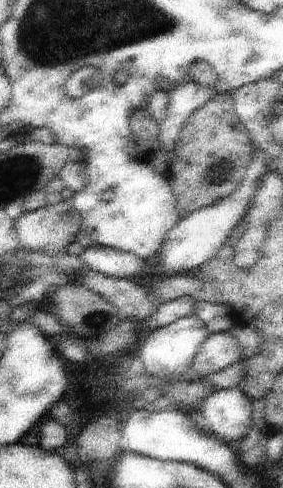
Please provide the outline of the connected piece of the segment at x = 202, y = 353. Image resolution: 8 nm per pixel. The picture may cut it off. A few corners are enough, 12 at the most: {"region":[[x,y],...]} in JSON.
{"region":[[228,331],[210,335],[193,360],[201,375],[225,371],[243,358]]}

